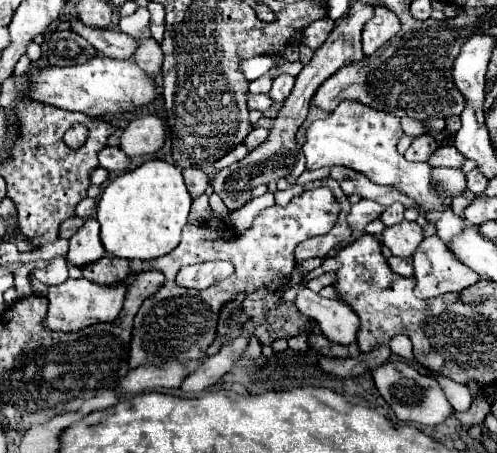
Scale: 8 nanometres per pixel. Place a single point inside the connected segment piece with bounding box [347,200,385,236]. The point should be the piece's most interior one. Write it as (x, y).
(362, 212)

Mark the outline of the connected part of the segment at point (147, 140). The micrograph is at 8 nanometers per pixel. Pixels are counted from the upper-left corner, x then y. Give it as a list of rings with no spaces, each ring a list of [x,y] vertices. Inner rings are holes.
[[[143,116],[131,120],[119,138],[119,148],[131,158],[139,154],[153,154],[163,146],[165,128],[157,116]]]

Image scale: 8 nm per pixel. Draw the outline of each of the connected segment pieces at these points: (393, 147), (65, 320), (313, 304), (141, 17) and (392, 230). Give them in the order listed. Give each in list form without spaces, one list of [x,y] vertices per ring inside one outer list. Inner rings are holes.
[[[341,102],[327,118],[315,120],[305,130],[305,144],[303,152],[307,158],[307,168],[323,168],[323,166],[347,166],[353,168],[365,176],[369,176],[371,182],[393,186],[399,192],[407,194],[407,198],[415,200],[425,214],[439,212],[439,218],[433,222],[437,236],[449,246],[459,232],[465,230],[465,220],[459,218],[451,208],[443,208],[443,196],[435,190],[431,182],[431,166],[423,162],[407,162],[397,152],[397,140],[403,136],[403,130],[399,126],[399,118],[391,114],[377,112],[369,106],[361,106],[359,102]]]
[[[67,278],[63,284],[49,286],[47,298],[49,298],[49,312],[45,318],[45,326],[51,330],[61,330],[61,332],[77,332],[85,326],[97,324],[97,322],[113,322],[121,308],[123,300],[127,294],[125,282],[117,282],[111,286],[103,286],[85,278]]]
[[[303,288],[297,294],[295,306],[301,314],[313,318],[331,342],[349,346],[355,340],[359,318],[345,302],[333,302],[331,298],[323,298],[315,292],[309,292],[309,288]]]
[[[137,8],[135,14],[131,14],[127,18],[121,18],[119,28],[133,38],[147,38],[151,34],[149,32],[149,10],[147,8]]]
[[[403,220],[395,226],[385,228],[381,236],[383,236],[383,246],[387,246],[393,256],[409,258],[413,256],[417,244],[423,240],[423,230],[417,222]]]

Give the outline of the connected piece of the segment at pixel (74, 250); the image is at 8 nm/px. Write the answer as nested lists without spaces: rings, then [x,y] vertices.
[[[87,218],[85,224],[69,240],[67,260],[75,266],[85,266],[103,258],[103,254],[105,254],[105,248],[99,236],[99,222],[95,218]]]

